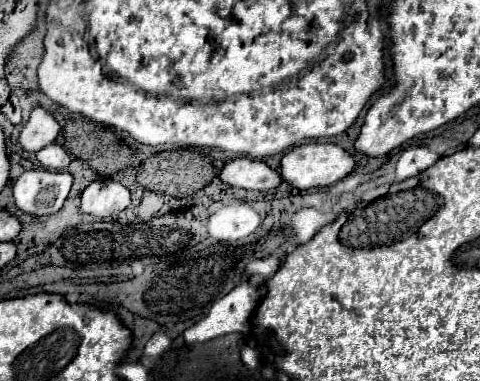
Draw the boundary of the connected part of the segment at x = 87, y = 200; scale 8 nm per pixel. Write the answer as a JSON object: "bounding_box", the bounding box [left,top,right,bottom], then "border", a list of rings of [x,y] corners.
{"bounding_box":[80,177,130,217],"border":[[[104,177],[92,181],[80,195],[80,209],[94,217],[110,217],[124,211],[130,203],[130,191],[116,179]]]}

